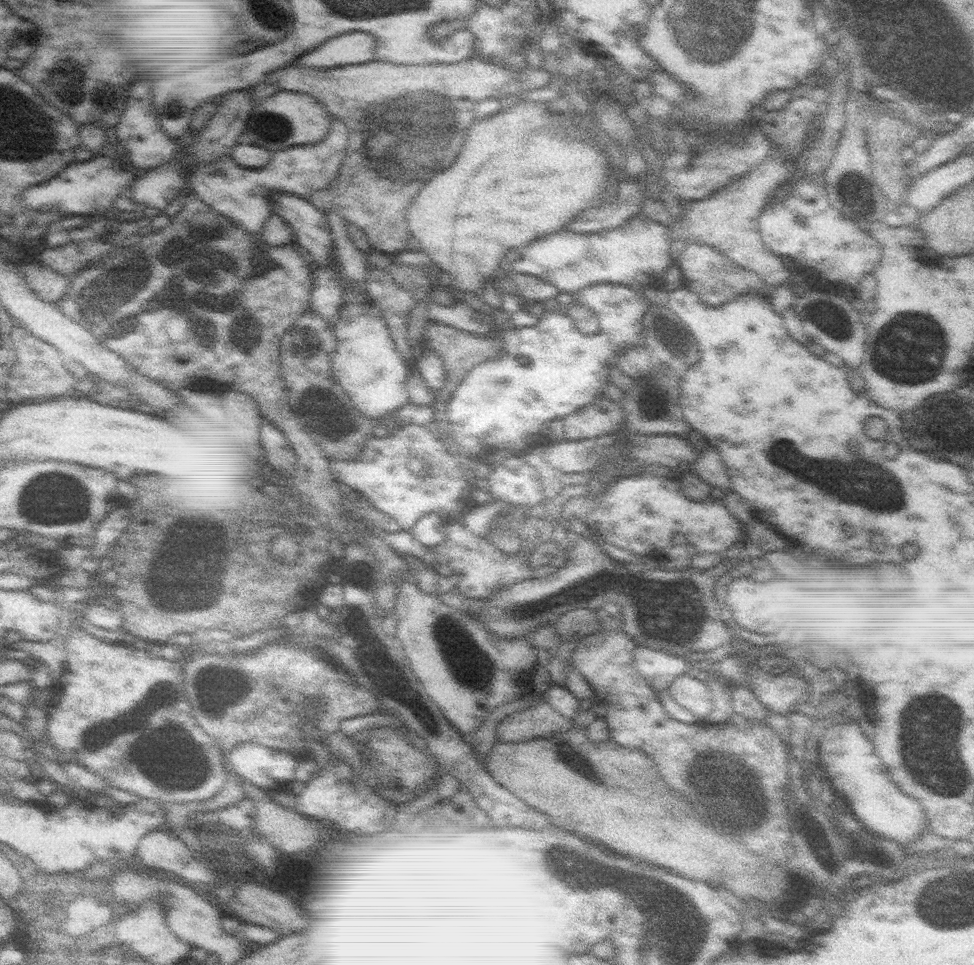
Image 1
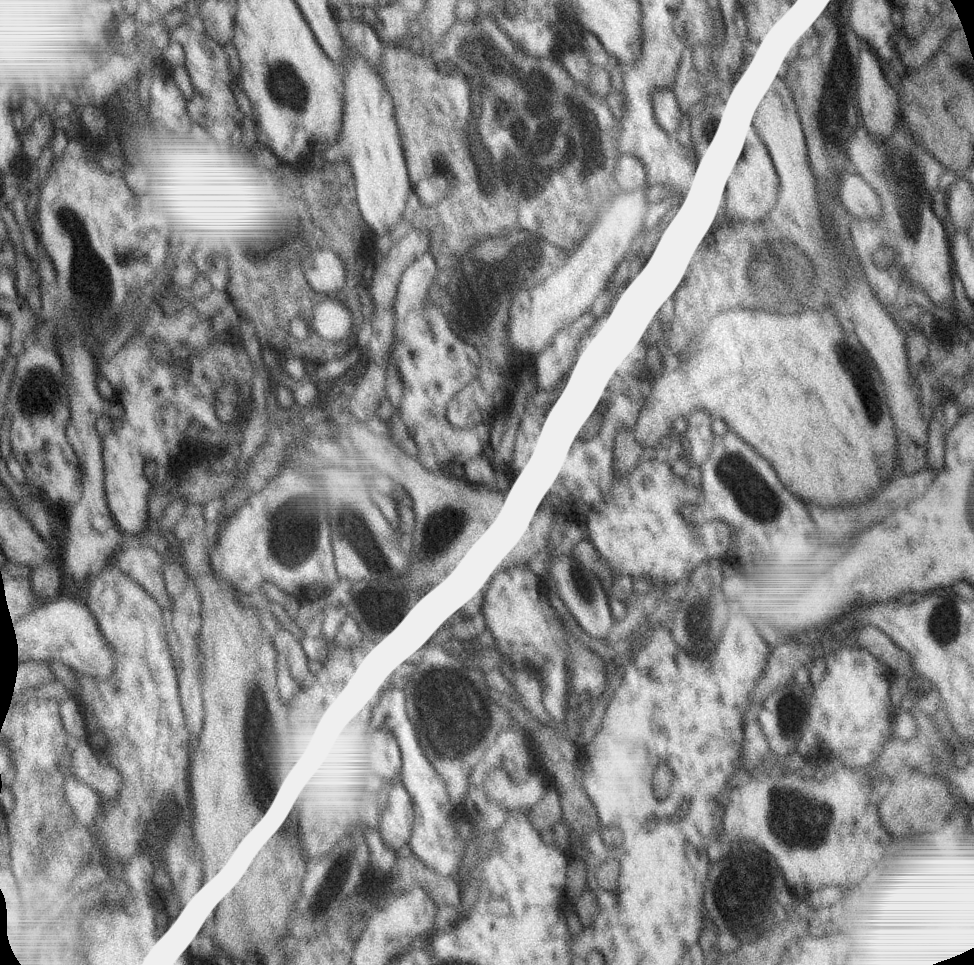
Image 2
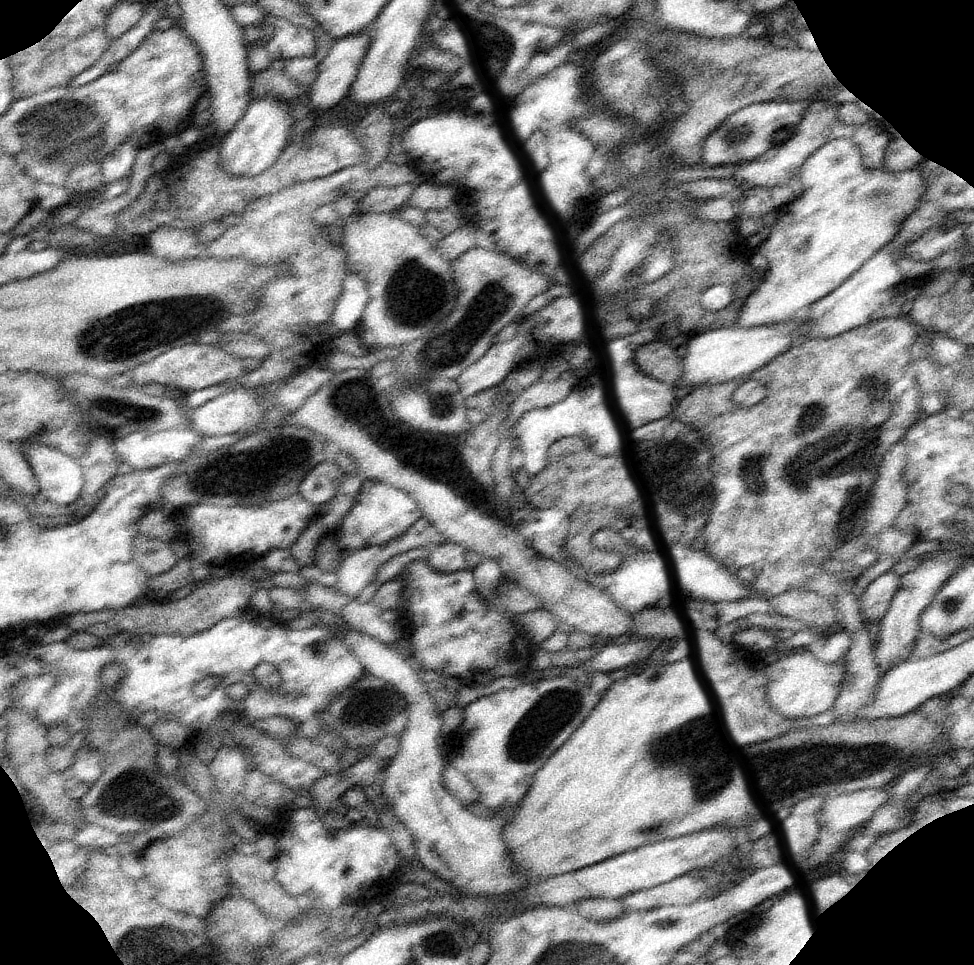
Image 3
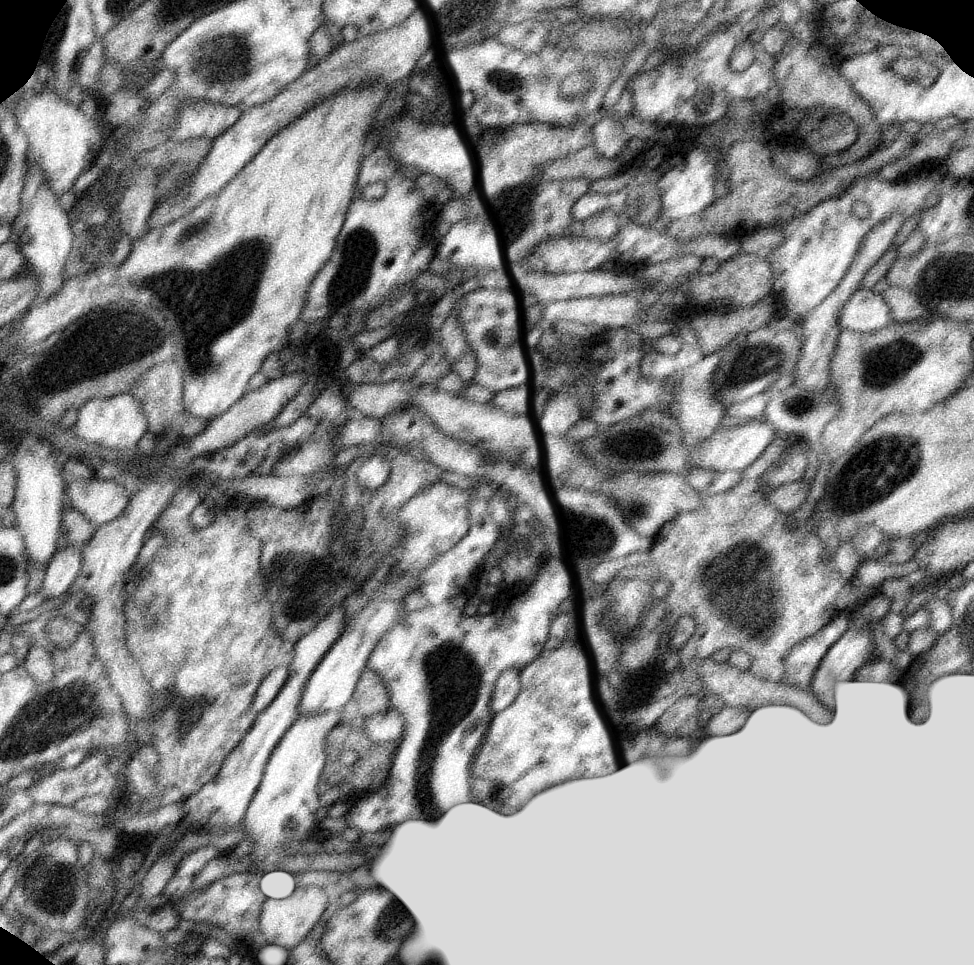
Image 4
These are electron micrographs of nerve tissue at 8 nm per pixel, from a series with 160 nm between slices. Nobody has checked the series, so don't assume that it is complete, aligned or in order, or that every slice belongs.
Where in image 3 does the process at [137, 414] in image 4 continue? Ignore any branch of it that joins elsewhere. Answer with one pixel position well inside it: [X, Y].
[799, 686]

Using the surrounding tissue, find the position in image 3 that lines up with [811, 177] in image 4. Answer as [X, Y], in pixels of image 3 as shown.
[65, 628]

